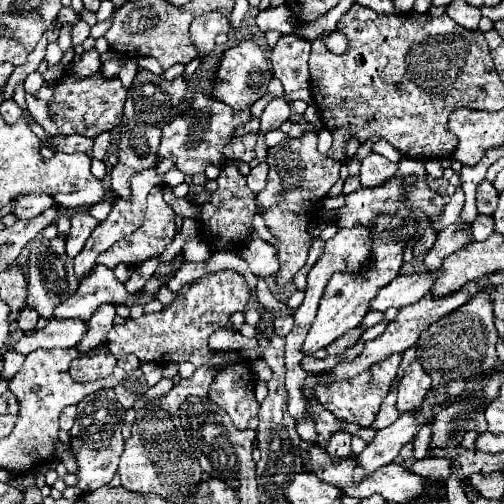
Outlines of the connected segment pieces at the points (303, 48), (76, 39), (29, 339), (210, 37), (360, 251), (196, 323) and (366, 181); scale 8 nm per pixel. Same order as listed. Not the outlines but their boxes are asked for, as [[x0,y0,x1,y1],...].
[[271,34,314,105],[73,20,91,44],[13,320,85,356],[191,10,229,54],[285,226,371,420],[107,270,251,366],[361,154,399,187]]

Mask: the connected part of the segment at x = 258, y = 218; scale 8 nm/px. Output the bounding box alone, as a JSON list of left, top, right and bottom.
[252,213,278,244]

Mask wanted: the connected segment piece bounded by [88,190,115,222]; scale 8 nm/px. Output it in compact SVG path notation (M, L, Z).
M113 190L107 191L105 195L105 200L101 203L92 205L88 212L95 217L99 222L107 218L111 208L112 208L112 198L115 196Z

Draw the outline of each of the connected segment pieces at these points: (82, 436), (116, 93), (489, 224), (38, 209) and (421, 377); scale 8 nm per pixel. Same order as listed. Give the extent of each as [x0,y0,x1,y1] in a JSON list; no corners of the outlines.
[[69,388,125,494],[47,72,125,138],[473,214,493,240],[13,194,55,220],[397,358,431,414]]

